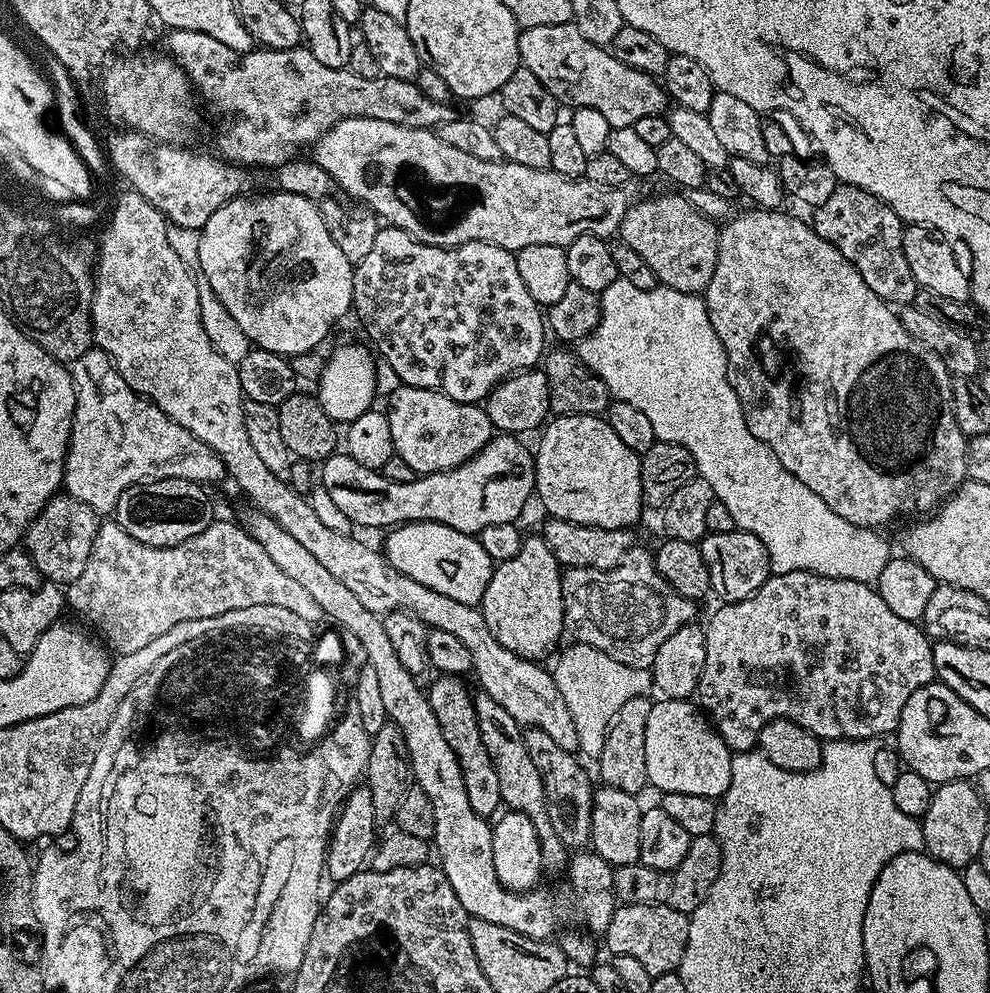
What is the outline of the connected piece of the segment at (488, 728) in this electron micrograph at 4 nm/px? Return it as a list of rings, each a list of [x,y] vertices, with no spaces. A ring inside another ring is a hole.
[[[482,690],[477,691],[472,697],[474,710],[478,718],[478,730],[482,730],[482,746],[486,746],[486,754],[490,754],[490,762],[494,762],[494,774],[498,774],[498,790],[500,802],[505,809],[526,814],[530,822],[534,822],[534,830],[538,833],[538,846],[542,850],[542,862],[550,873],[565,867],[570,860],[570,850],[554,834],[554,825],[550,822],[550,814],[546,806],[546,794],[542,786],[542,774],[534,766],[534,761],[526,751],[526,742],[522,725],[514,718],[510,718],[499,702],[494,702],[490,694]]]

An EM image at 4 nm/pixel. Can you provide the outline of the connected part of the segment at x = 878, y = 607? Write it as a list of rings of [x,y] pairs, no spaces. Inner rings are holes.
[[[802,570],[777,572],[769,575],[767,582],[754,594],[750,594],[750,598],[733,604],[721,603],[719,607],[720,609],[709,618],[708,624],[706,623],[704,628],[706,666],[702,666],[702,678],[698,682],[695,695],[700,696],[699,707],[733,753],[753,751],[760,739],[762,726],[766,726],[771,720],[794,722],[798,726],[810,730],[810,734],[814,734],[822,742],[884,738],[887,732],[888,735],[895,733],[896,728],[900,725],[900,715],[906,702],[910,702],[910,694],[914,694],[914,690],[924,688],[936,680],[934,654],[932,653],[933,641],[928,633],[919,623],[906,618],[898,618],[898,614],[894,614],[894,610],[890,610],[890,606],[886,606],[886,602],[882,602],[880,593],[872,584],[830,578]]]

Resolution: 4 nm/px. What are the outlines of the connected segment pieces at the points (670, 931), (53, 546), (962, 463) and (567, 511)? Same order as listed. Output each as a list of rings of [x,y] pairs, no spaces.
[[[620,904],[615,914],[610,918],[610,926],[602,933],[602,940],[608,943],[609,953],[612,956],[634,958],[652,977],[661,976],[679,969],[682,954],[686,950],[686,942],[688,941],[688,916],[674,910],[669,904],[659,904],[658,906]]]
[[[57,494],[49,498],[48,505],[29,522],[22,544],[45,581],[67,586],[86,567],[86,558],[90,558],[101,523],[101,517],[86,506],[86,502],[78,502],[78,498],[67,494]]]
[[[749,207],[749,212],[740,212],[719,229],[720,245],[718,246],[718,262],[714,266],[714,278],[710,278],[708,287],[702,293],[702,299],[708,306],[710,322],[726,350],[728,368],[727,378],[731,388],[744,407],[744,417],[754,434],[798,478],[798,482],[810,486],[834,514],[846,518],[859,528],[883,529],[883,524],[891,522],[895,516],[908,516],[911,512],[928,514],[940,507],[968,476],[968,440],[962,434],[958,422],[954,418],[952,405],[953,375],[942,362],[922,342],[918,342],[902,326],[899,315],[885,304],[870,286],[866,286],[862,274],[840,251],[826,238],[822,238],[812,228],[807,219],[799,220],[785,210]]]
[[[552,416],[543,425],[539,436],[540,445],[535,445],[534,448],[534,459],[536,461],[535,495],[538,497],[538,500],[540,496],[540,504],[548,511],[547,515],[551,519],[574,522],[582,526],[598,526],[602,530],[618,530],[619,528],[636,526],[636,523],[640,520],[640,511],[646,508],[644,491],[642,490],[642,474],[640,473],[640,456],[634,450],[630,450],[630,446],[626,446],[618,439],[618,434],[614,434],[614,430],[610,430],[607,419],[600,416]]]

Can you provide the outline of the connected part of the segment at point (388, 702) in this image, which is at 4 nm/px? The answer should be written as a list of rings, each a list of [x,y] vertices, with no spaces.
[[[259,510],[250,512],[242,520],[243,527],[247,528],[254,542],[258,542],[258,546],[270,554],[278,570],[283,570],[292,581],[303,586],[314,597],[314,602],[318,602],[325,617],[337,624],[337,629],[354,634],[354,638],[362,642],[362,650],[366,650],[368,659],[367,667],[376,671],[388,719],[400,727],[406,738],[408,762],[412,765],[415,787],[421,788],[426,798],[430,798],[430,806],[434,806],[434,852],[440,855],[438,866],[446,874],[450,886],[454,886],[454,894],[458,894],[458,902],[462,902],[464,911],[473,920],[506,926],[506,930],[514,930],[526,938],[546,940],[555,937],[556,904],[546,893],[541,890],[511,892],[502,886],[502,882],[498,882],[498,874],[494,874],[492,824],[485,817],[474,814],[470,807],[458,758],[454,750],[450,750],[450,742],[446,742],[446,734],[442,734],[442,726],[438,726],[434,710],[430,710],[427,691],[421,681],[412,676],[402,662],[398,662],[398,653],[386,634],[383,619],[377,613],[366,610],[362,601],[343,582],[338,582],[338,578],[334,578],[334,574],[330,574],[330,570],[326,570],[326,566],[322,566],[322,562],[318,562],[310,550],[305,550],[291,534],[286,534],[286,530],[282,530],[274,518]]]

